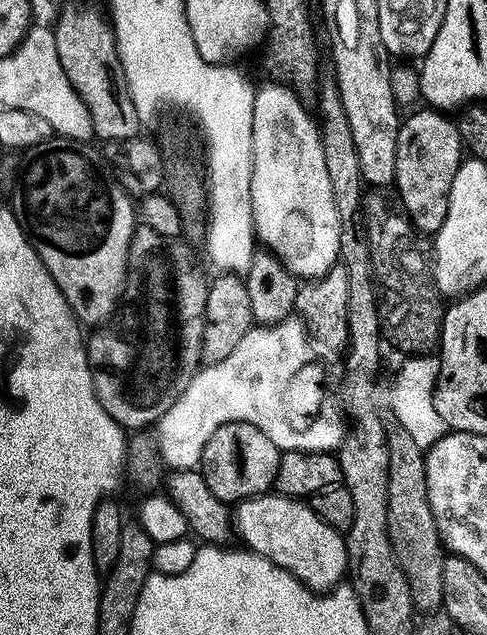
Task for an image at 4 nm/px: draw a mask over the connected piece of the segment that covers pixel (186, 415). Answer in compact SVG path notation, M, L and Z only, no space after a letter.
M288 317L279 323L270 325L255 325L250 331L237 341L237 349L225 357L225 361L217 361L217 365L206 365L189 381L185 393L177 397L175 404L170 407L165 414L159 418L159 422L153 427L153 442L159 449L159 455L163 458L164 464L168 468L176 471L190 471L198 468L203 461L203 450L213 437L217 429L226 423L248 423L257 425L273 445L277 445L280 452L285 451L325 451L328 453L338 452L339 446L343 444L345 427L338 418L331 423L315 423L311 431L303 431L303 435L295 435L291 427L287 427L287 419L279 415L279 387L275 387L275 359L279 355L287 355L287 347L309 347L309 335L305 330L305 324L298 317Z

